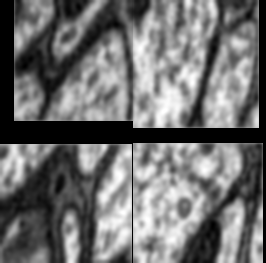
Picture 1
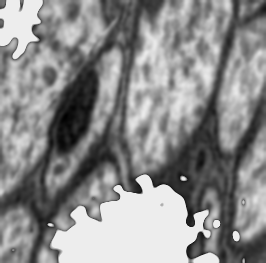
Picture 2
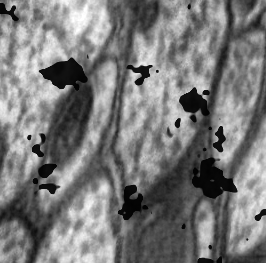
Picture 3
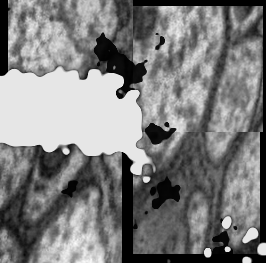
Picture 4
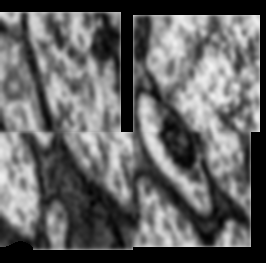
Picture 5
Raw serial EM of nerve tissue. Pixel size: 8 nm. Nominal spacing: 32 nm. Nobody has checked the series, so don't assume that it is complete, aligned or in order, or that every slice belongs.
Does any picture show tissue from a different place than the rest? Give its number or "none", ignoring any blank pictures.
none

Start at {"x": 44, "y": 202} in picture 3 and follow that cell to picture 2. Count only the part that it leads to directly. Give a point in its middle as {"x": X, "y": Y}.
{"x": 82, "y": 125}

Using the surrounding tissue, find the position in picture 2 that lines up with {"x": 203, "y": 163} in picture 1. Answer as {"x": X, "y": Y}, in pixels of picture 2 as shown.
{"x": 67, "y": 32}

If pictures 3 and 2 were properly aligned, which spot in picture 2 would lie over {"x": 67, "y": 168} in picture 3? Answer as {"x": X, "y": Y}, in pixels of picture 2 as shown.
{"x": 73, "y": 157}

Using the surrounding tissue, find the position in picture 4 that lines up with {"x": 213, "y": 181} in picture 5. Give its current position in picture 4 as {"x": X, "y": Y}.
{"x": 21, "y": 192}

